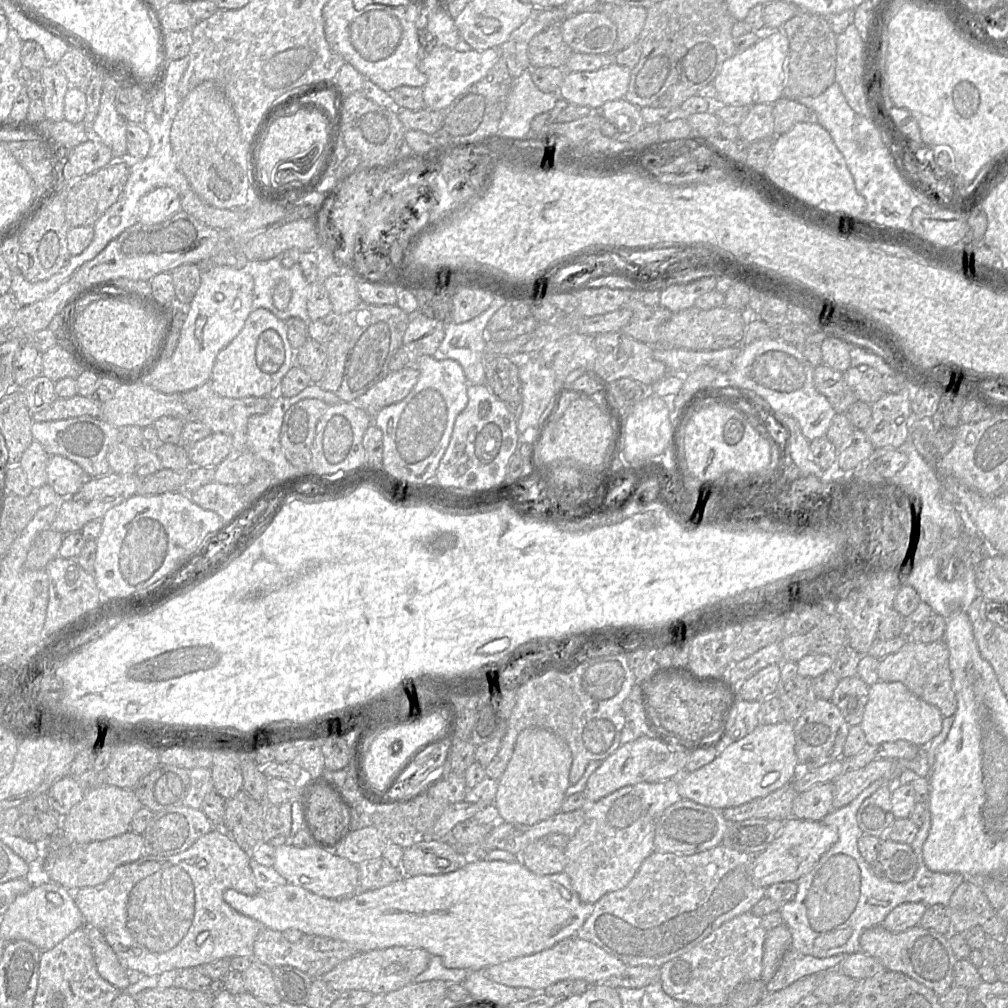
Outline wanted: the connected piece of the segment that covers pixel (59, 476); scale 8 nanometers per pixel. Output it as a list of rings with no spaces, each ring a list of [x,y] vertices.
[[[52,455],[46,468],[47,484],[61,499],[74,495],[87,480],[84,470],[61,455]]]

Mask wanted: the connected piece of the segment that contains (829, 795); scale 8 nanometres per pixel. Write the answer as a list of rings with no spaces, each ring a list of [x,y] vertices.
[[[833,782],[818,784],[797,795],[793,801],[792,817],[821,821],[833,810]]]

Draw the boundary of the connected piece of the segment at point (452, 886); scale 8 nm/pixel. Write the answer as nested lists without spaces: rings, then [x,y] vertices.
[[[482,857],[465,859],[455,870],[446,874],[439,875],[402,875],[398,880],[365,892],[357,892],[351,896],[341,899],[328,899],[319,896],[307,889],[297,885],[286,883],[271,890],[259,890],[255,895],[245,895],[234,889],[227,889],[223,893],[224,901],[237,912],[260,922],[265,928],[284,932],[287,929],[296,929],[307,935],[317,935],[335,940],[344,941],[350,944],[358,953],[365,953],[371,950],[387,949],[392,947],[419,948],[426,950],[431,956],[439,956],[443,966],[447,969],[467,970],[476,972],[481,969],[497,965],[512,959],[532,955],[543,950],[552,948],[561,941],[572,939],[576,931],[582,926],[585,920],[591,915],[594,904],[583,902],[578,893],[574,890],[570,877],[559,872],[549,875],[538,875],[526,868],[520,860],[515,862],[486,860]]]

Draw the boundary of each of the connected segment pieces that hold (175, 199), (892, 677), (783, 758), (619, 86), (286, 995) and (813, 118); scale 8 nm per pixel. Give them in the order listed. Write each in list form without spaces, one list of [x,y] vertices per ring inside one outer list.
[[[159,187],[141,197],[138,222],[156,224],[180,211],[180,195],[170,187]]]
[[[910,639],[895,653],[880,659],[879,680],[901,682],[917,697],[936,706],[943,717],[955,715],[957,699],[949,666],[949,649],[943,639],[918,643]]]
[[[781,721],[775,724],[758,724],[745,737],[733,741],[729,738],[717,748],[717,756],[708,764],[693,772],[683,772],[678,778],[678,793],[682,799],[718,810],[738,807],[756,798],[762,798],[791,782],[799,774],[795,753],[795,735],[793,722]]]
[[[611,61],[593,71],[565,72],[557,91],[569,104],[598,110],[606,102],[625,97],[631,69]]]
[[[279,966],[271,969],[281,1000],[292,1005],[306,1004],[313,978],[291,966]]]
[[[780,98],[773,104],[775,136],[788,132],[798,123],[818,123],[816,113],[794,99]]]

